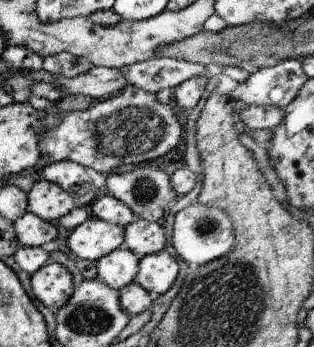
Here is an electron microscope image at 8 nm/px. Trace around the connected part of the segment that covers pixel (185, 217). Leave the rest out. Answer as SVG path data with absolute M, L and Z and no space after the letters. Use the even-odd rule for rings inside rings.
M194 203L178 211L175 215L173 236L175 251L192 266L203 266L214 259L227 255L235 246L236 235L232 220L223 210Z

